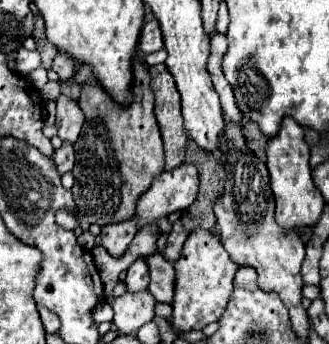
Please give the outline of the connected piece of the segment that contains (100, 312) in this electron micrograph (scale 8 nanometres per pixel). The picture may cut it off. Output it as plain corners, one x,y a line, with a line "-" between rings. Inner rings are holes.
100,303
93,312
93,320
100,324
104,321
112,321
114,316
114,311
110,304

